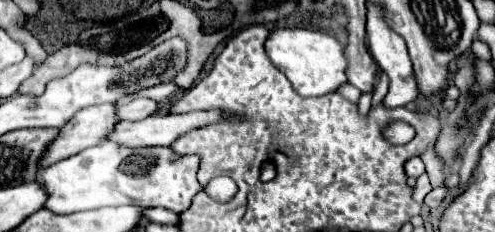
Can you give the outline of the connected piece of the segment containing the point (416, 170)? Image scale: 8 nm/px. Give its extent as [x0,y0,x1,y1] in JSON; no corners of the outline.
[405,156,425,178]

